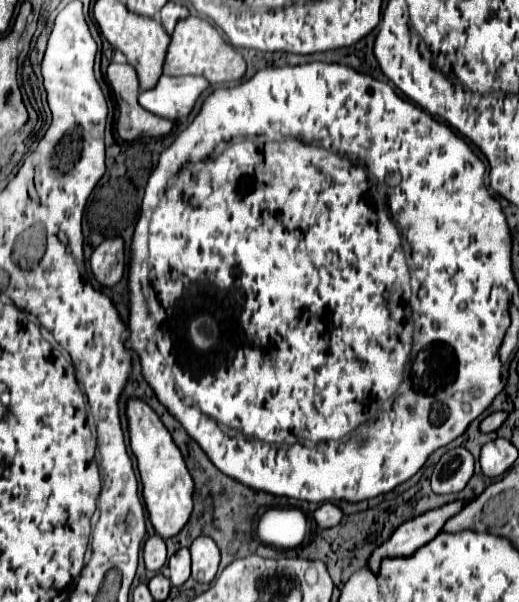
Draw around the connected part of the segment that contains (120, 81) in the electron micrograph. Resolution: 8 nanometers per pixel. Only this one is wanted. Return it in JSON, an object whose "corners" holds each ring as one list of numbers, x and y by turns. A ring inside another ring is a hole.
{"corners":[[130,64,108,66,108,80,118,102,118,134,122,140,138,140,142,136,166,136,172,122,160,118,138,104,138,74]]}

